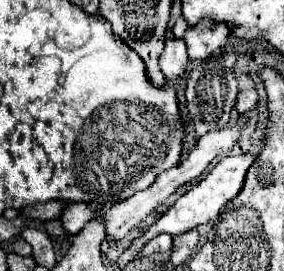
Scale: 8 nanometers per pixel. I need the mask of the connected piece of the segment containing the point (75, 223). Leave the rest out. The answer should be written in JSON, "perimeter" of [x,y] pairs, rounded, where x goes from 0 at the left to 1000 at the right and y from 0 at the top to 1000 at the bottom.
{"perimeter":[[[246,749],[218,793],[211,793],[211,815],[225,823],[232,852],[246,867],[268,867],[324,801],[331,801],[338,771],[331,764],[303,764],[296,749]]]}

